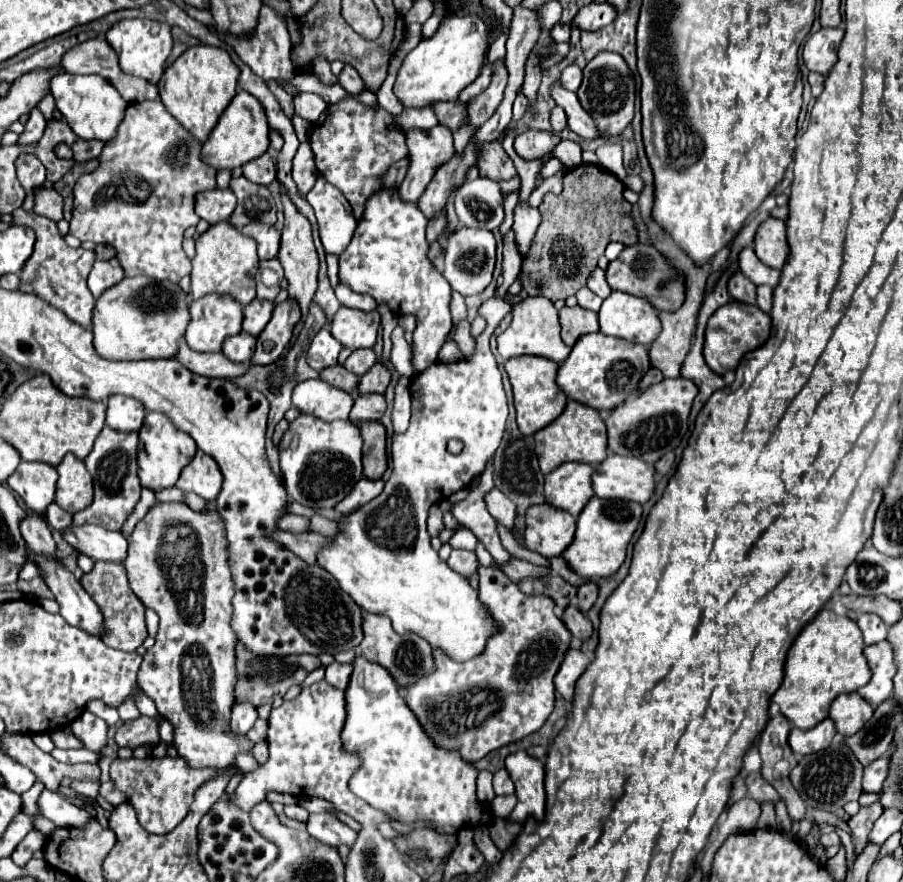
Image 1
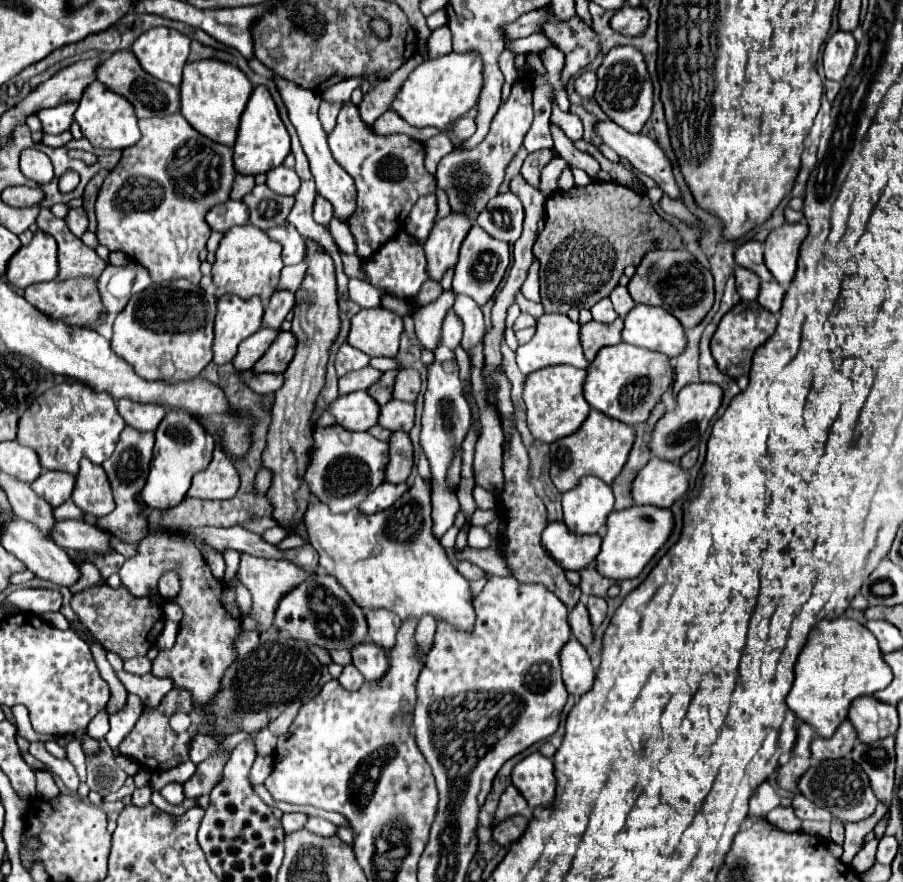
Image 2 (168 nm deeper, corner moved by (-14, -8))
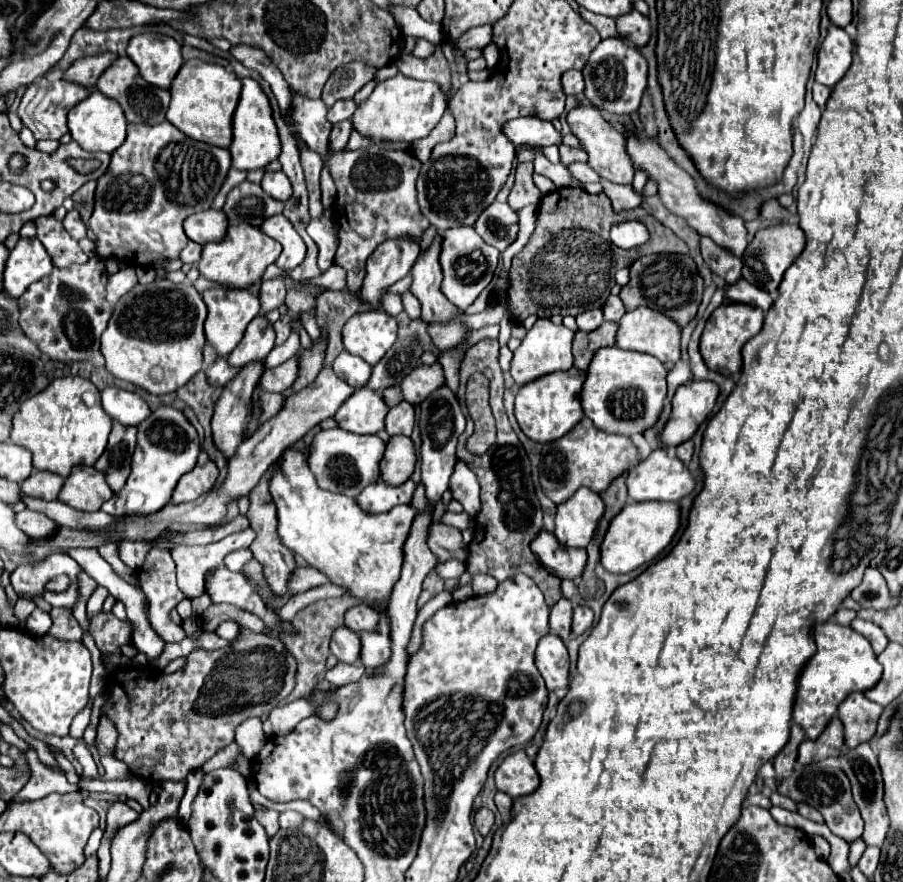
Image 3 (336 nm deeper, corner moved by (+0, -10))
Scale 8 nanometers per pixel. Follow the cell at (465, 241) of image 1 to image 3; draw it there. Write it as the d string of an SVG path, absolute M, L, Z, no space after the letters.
M474 227L446 229L442 233L442 251L440 251L440 265L444 275L440 289L448 297L448 301L462 311L470 307L476 301L476 297L482 293L482 289L494 279L498 257L500 251L490 247L486 241L482 241L480 235L474 231Z

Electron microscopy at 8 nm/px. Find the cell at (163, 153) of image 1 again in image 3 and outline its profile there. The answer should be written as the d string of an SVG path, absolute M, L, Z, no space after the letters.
M168 121L158 125L128 125L126 141L112 153L112 163L108 171L98 179L96 207L88 221L90 229L98 237L96 253L102 259L120 257L130 265L154 267L158 277L164 277L162 261L178 259L178 253L188 243L182 221L192 213L210 209L212 199L220 191L230 165L232 159L228 149L194 141Z

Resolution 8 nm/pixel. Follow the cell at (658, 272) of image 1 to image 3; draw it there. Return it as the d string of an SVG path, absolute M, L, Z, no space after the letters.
M646 255L632 263L630 267L630 283L622 287L620 299L624 301L624 307L628 311L634 311L636 307L650 307L654 311L660 311L674 319L680 327L688 325L690 319L694 319L700 301L702 301L704 281L696 269L696 263L690 255Z

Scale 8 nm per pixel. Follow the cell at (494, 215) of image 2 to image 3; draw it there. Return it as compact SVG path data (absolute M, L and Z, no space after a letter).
M494 201L488 209L482 211L474 229L486 243L500 249L502 253L508 245L516 241L518 215L508 207L508 203Z

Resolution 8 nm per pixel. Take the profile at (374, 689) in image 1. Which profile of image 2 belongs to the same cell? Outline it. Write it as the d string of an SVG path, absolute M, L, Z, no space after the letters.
M364 643L352 649L352 663L362 673L366 683L378 681L388 671L388 657L386 651L374 643Z

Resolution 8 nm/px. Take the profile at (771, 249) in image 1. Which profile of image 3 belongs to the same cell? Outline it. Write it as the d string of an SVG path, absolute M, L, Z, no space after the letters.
M793 215L787 223L778 223L772 227L764 227L760 231L756 231L754 239L748 243L744 255L742 255L742 277L752 283L754 287L760 287L762 291L770 293L772 299L776 299L776 289L782 281L784 271L794 263L794 259L804 251L806 245L806 237L804 231L800 229L799 217Z

